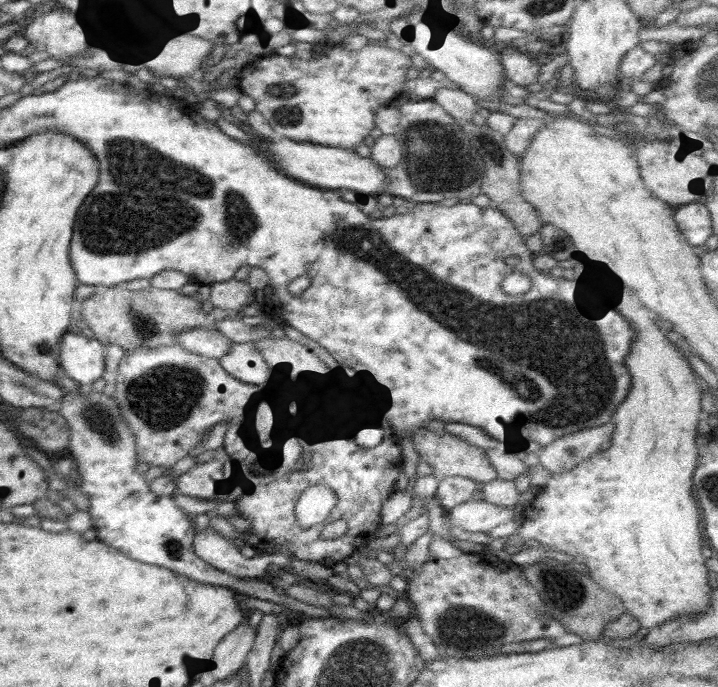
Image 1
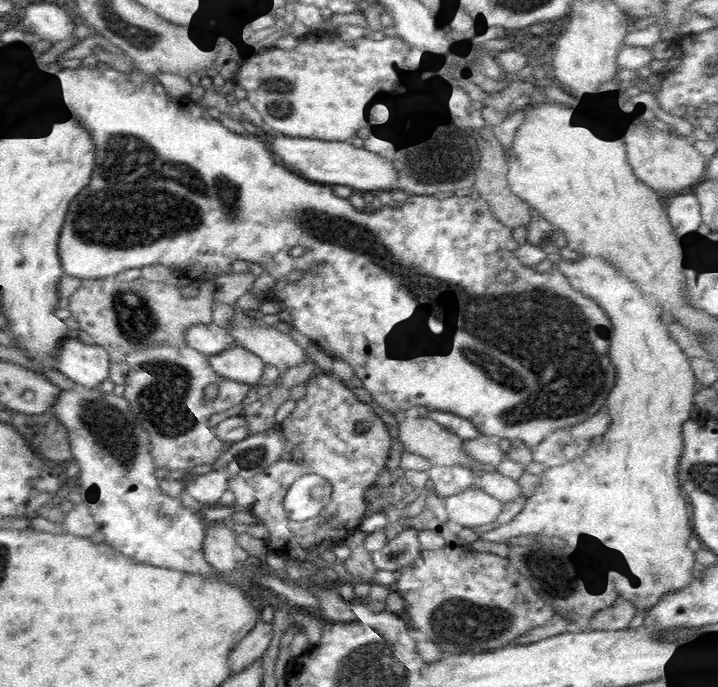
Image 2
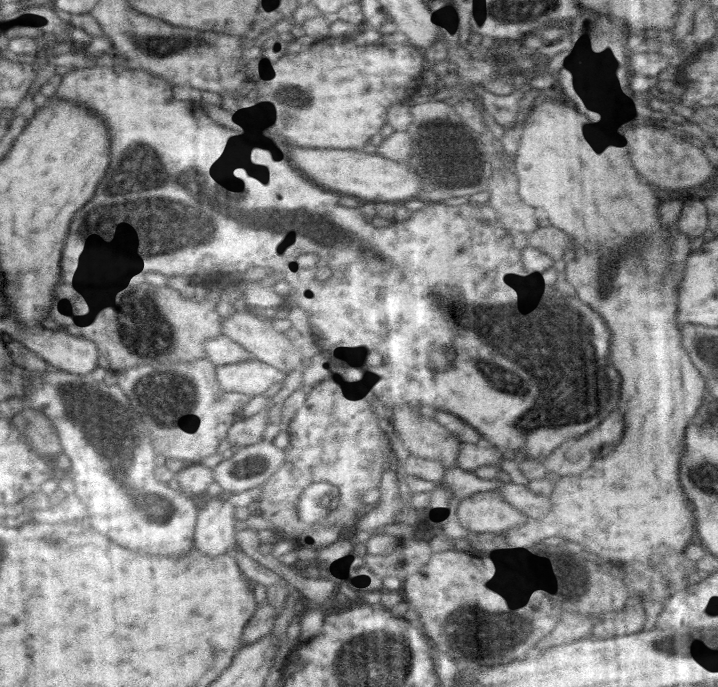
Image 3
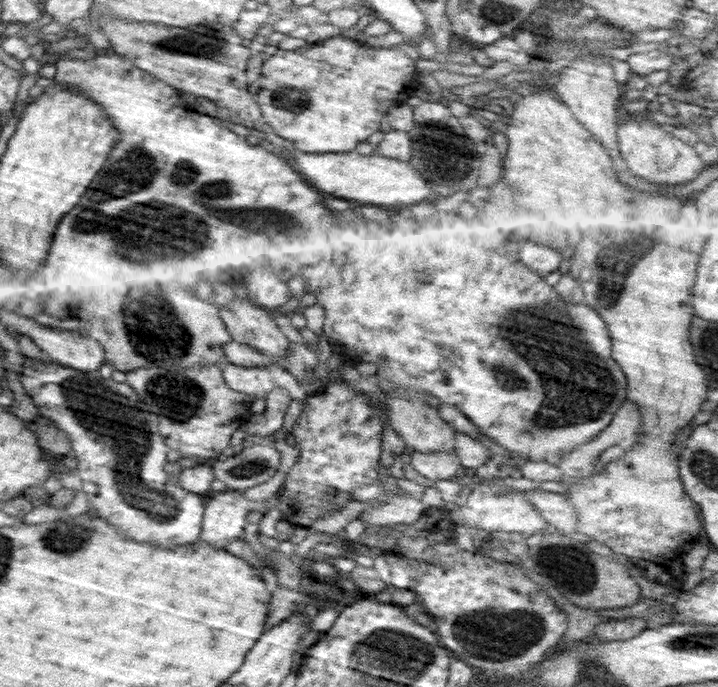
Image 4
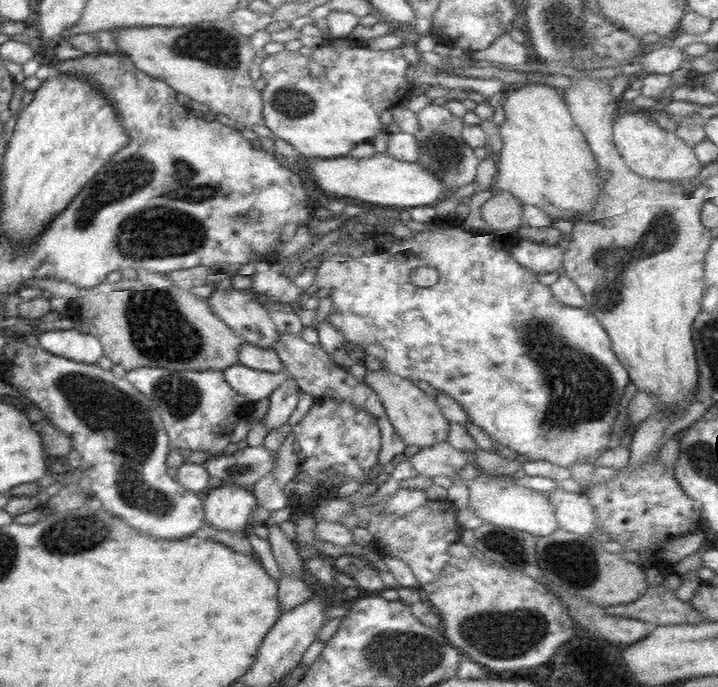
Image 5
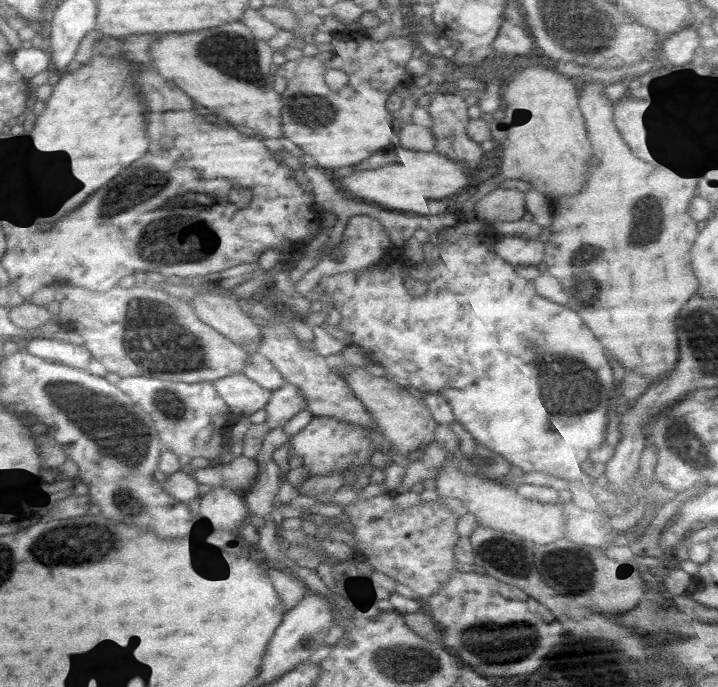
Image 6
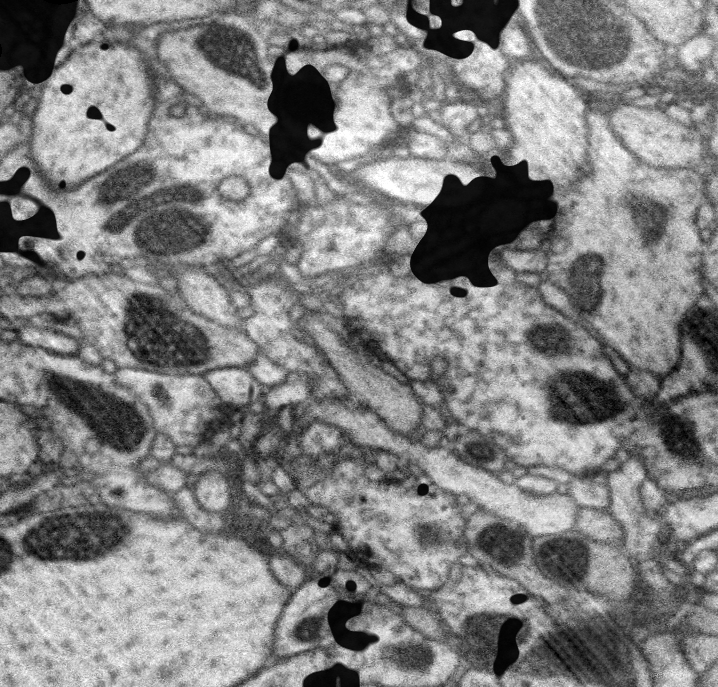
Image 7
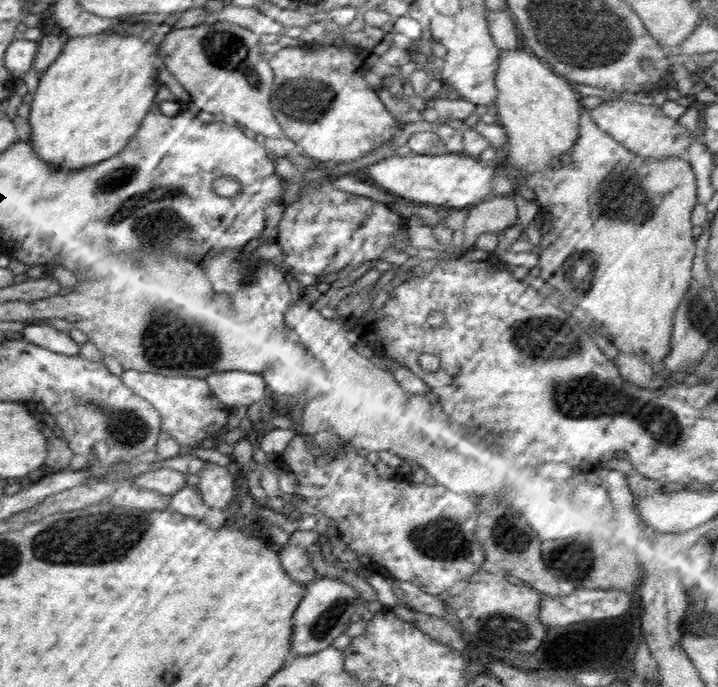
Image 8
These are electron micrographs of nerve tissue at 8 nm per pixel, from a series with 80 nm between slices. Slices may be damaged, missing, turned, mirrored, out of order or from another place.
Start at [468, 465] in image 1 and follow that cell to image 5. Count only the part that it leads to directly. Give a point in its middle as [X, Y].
[415, 416]

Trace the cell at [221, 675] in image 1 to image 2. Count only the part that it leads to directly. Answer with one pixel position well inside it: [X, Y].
[253, 645]

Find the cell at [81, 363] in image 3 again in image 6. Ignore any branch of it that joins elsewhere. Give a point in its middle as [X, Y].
[72, 355]

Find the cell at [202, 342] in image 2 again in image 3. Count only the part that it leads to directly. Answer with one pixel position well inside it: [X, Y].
[221, 351]

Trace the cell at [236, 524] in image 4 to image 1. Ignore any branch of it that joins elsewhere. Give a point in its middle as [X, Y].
[216, 551]

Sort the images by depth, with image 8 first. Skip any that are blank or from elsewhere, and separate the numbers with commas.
8, 7, 6, 5, 4, 3, 2, 1

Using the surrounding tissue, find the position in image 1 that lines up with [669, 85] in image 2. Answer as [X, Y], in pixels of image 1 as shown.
[677, 92]

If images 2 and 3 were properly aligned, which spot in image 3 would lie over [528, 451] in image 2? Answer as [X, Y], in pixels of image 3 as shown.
[536, 458]

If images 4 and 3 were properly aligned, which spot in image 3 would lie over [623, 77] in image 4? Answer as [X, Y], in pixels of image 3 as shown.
[631, 77]

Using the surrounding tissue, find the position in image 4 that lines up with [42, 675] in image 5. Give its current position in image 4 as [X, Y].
[39, 677]

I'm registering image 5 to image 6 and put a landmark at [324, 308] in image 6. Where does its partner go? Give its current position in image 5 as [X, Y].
[330, 298]

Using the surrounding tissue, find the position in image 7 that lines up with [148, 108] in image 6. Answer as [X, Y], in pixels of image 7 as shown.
[143, 100]

